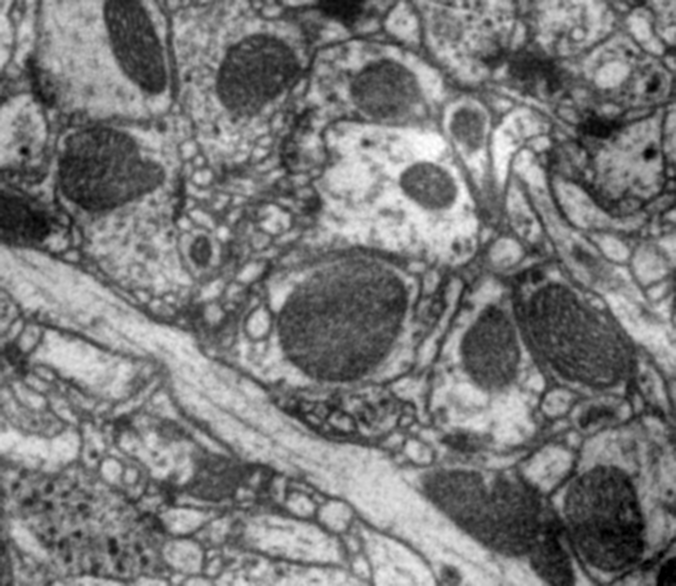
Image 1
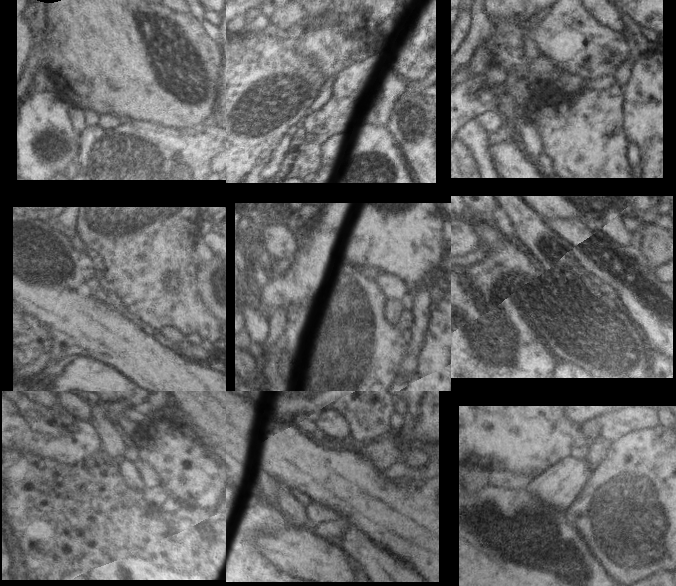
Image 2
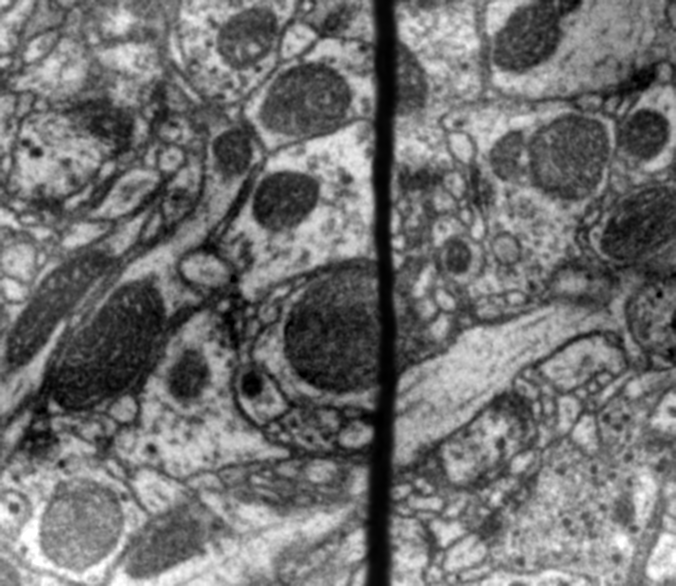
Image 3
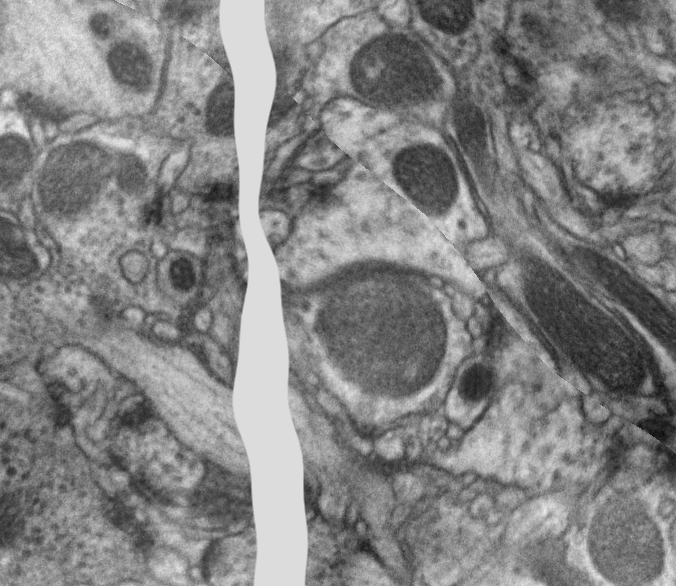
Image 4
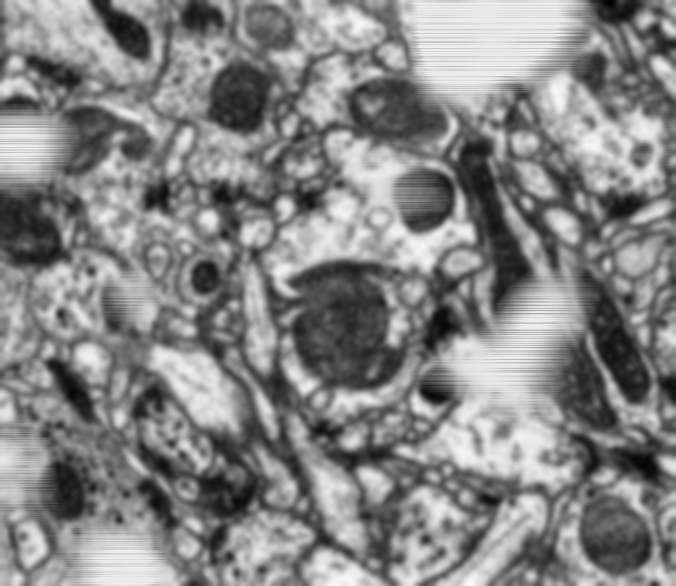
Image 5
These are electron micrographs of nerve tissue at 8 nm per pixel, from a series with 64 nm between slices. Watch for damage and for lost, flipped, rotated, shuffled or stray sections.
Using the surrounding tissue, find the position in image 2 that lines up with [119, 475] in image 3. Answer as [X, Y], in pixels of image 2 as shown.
[589, 472]

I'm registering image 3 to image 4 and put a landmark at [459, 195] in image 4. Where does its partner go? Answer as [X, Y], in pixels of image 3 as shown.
[250, 217]

